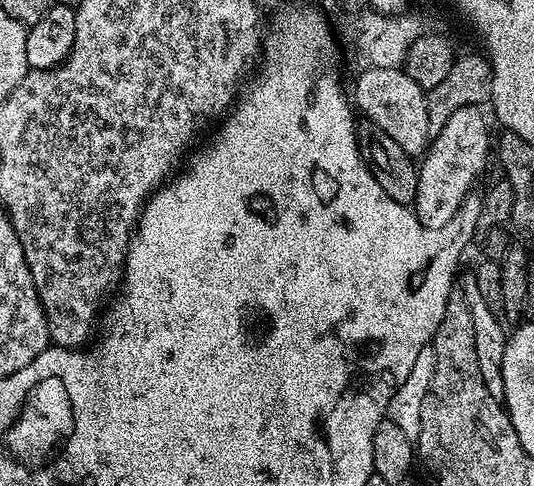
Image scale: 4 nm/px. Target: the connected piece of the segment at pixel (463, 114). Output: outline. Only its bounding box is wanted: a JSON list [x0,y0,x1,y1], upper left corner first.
[415,105,491,231]

